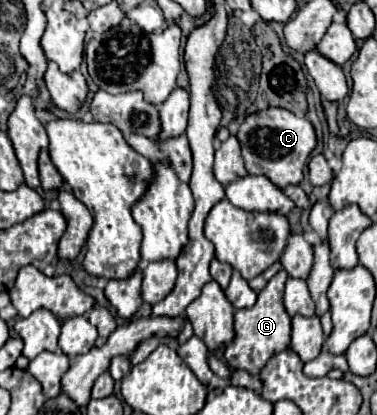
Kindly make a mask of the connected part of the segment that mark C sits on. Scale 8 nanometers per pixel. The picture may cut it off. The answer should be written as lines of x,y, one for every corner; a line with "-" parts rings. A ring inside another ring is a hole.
268,108
250,114
242,122
236,136
242,146
242,158
246,162
248,174
262,174
282,190
290,184
300,184
304,178
306,160
316,148
316,132
310,120
294,116
286,108

